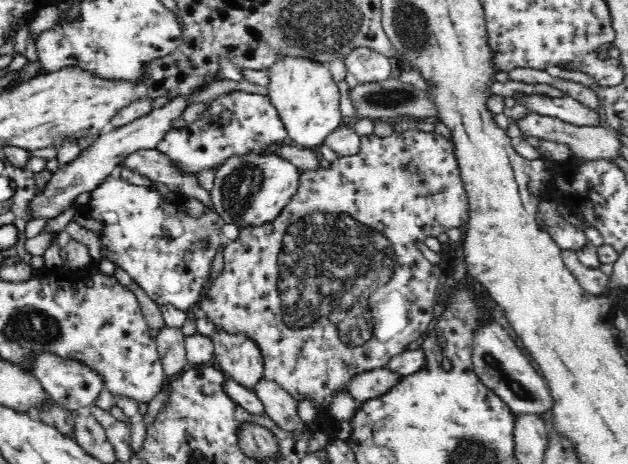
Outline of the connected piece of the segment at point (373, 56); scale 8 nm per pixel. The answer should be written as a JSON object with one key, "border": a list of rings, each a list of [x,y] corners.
{"border":[[[364,45],[352,49],[345,57],[347,70],[359,84],[381,84],[390,79],[392,65],[390,57]]]}

